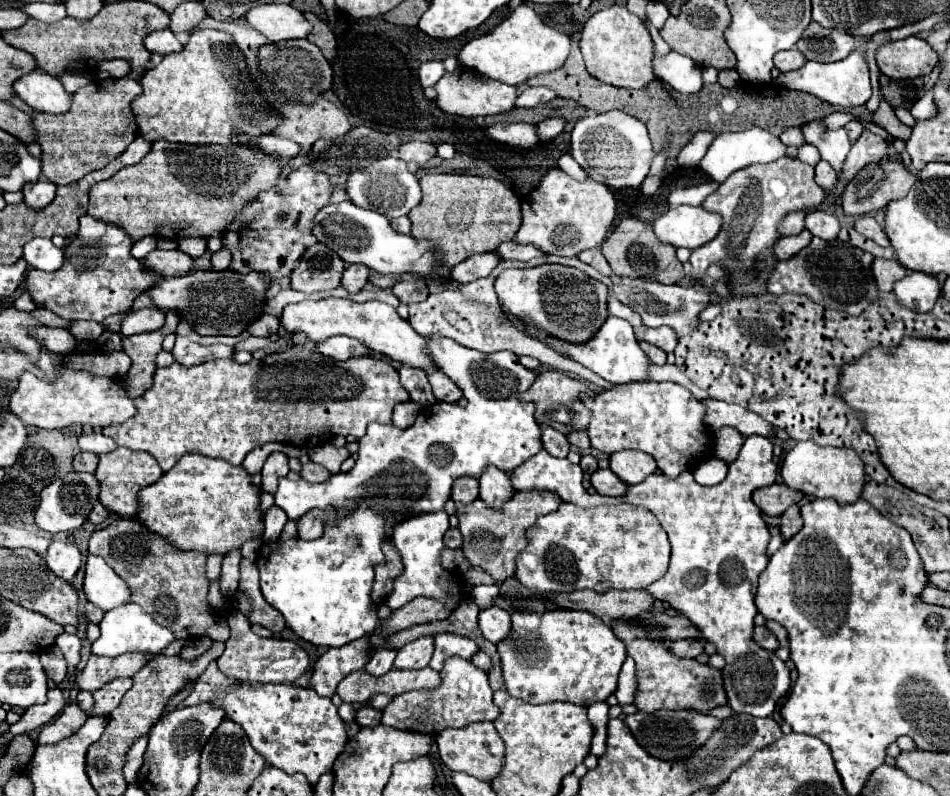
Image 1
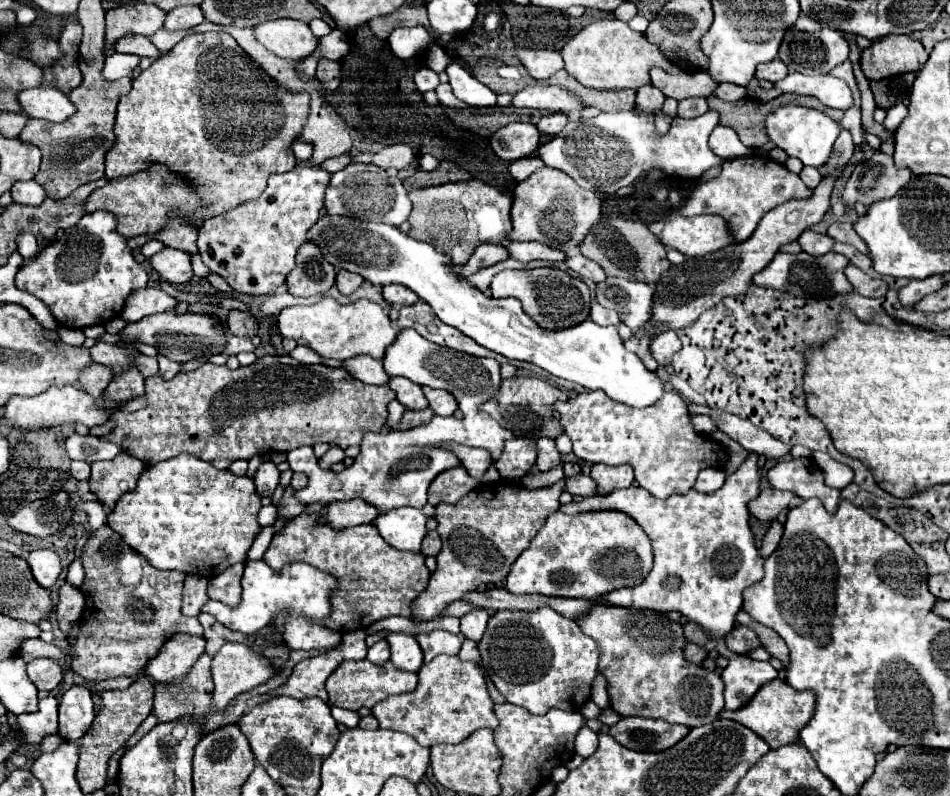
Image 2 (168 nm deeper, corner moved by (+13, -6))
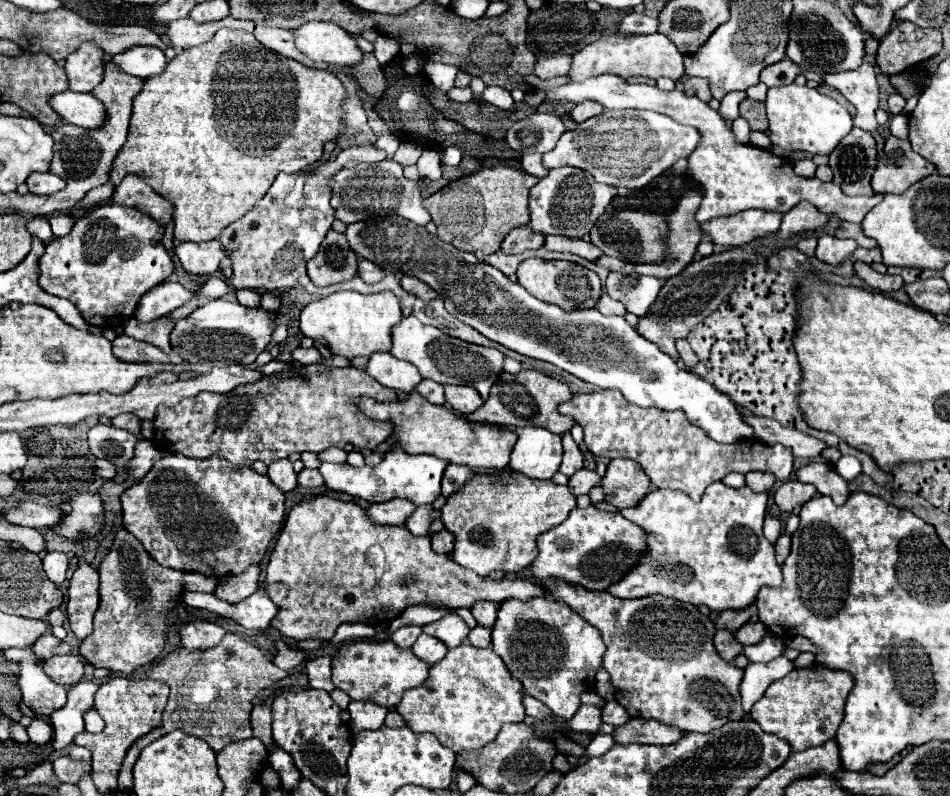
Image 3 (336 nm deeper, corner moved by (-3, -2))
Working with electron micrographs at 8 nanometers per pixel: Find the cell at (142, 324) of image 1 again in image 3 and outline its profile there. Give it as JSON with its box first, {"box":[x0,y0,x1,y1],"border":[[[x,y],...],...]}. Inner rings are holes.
{"box":[170,298,274,366],"border":[[[218,298],[200,308],[196,308],[186,318],[178,320],[172,328],[170,342],[172,348],[188,362],[206,366],[230,366],[230,364],[252,364],[256,356],[266,350],[270,334],[274,330],[272,318],[266,310],[248,310],[232,298]]]}

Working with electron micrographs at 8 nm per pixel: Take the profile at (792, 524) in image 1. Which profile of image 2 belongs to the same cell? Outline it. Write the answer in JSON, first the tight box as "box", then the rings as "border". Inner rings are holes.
{"box":[760,520,784,558],"border":[[[774,520],[772,526],[768,528],[764,540],[762,540],[762,546],[760,546],[760,554],[762,554],[764,558],[768,558],[768,556],[776,550],[776,546],[778,546],[778,542],[780,542],[780,538],[782,538],[782,532],[784,532],[784,526]]]}

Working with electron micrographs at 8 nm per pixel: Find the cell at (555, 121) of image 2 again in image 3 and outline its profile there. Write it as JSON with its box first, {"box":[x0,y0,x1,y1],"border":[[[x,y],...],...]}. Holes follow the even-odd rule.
{"box":[570,102,604,124],"border":[[[582,102],[582,104],[574,106],[574,110],[570,112],[570,116],[572,116],[572,120],[574,120],[576,124],[580,124],[580,122],[592,118],[592,116],[598,116],[602,110],[604,110],[604,108],[602,108],[600,104],[596,104],[596,102]]]}

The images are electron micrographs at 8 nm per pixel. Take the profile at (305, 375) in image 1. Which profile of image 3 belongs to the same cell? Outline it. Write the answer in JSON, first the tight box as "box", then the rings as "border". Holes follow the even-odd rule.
{"box":[154,364,398,466],"border":[[[290,364],[290,368],[262,376],[258,382],[252,384],[240,384],[228,394],[216,394],[216,392],[200,392],[194,398],[182,400],[174,408],[160,406],[154,424],[154,446],[158,450],[166,452],[180,452],[184,456],[192,458],[208,458],[212,454],[232,462],[234,466],[252,466],[252,462],[262,460],[264,464],[270,464],[274,460],[286,458],[292,452],[322,452],[330,446],[344,448],[346,444],[352,444],[354,448],[370,448],[374,450],[382,440],[386,440],[392,434],[392,422],[376,422],[368,418],[358,408],[358,398],[374,398],[384,402],[398,400],[396,390],[386,388],[372,380],[364,370],[358,370],[354,366],[348,368],[334,368],[324,364]]]}

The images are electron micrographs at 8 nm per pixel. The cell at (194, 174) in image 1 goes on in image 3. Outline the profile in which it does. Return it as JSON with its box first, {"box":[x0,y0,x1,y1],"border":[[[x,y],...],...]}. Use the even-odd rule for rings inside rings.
{"box":[110,174,174,226],"border":[[[128,174],[120,182],[120,186],[116,186],[116,192],[110,198],[110,202],[136,208],[142,214],[148,214],[160,226],[166,226],[168,222],[172,222],[174,204],[168,198],[160,196],[150,184],[146,184],[142,176],[136,176],[136,174]]]}

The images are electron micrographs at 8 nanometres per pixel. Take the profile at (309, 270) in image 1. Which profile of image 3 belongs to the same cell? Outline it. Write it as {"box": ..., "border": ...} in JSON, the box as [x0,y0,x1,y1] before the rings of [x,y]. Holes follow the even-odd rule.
{"box":[308,230,358,286],"border":[[[330,230],[322,240],[320,252],[308,262],[308,276],[316,286],[346,282],[356,276],[358,258],[348,250],[344,234]]]}

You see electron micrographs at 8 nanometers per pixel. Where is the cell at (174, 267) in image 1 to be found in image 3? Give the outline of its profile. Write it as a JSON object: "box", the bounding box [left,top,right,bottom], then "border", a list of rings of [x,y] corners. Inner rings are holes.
{"box":[176,240,226,276],"border":[[[218,240],[202,244],[184,242],[176,246],[176,256],[186,272],[194,276],[210,276],[220,268],[220,262],[226,258],[226,252]]]}

